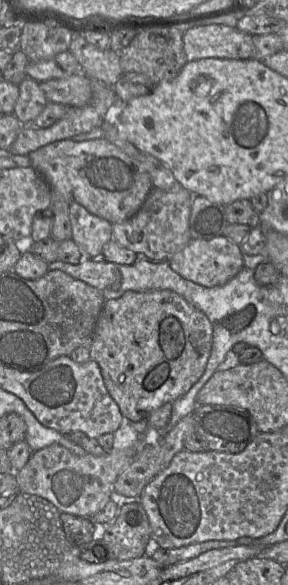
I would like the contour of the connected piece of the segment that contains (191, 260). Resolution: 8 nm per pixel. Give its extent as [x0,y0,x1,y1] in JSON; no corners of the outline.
[168,235,244,287]

